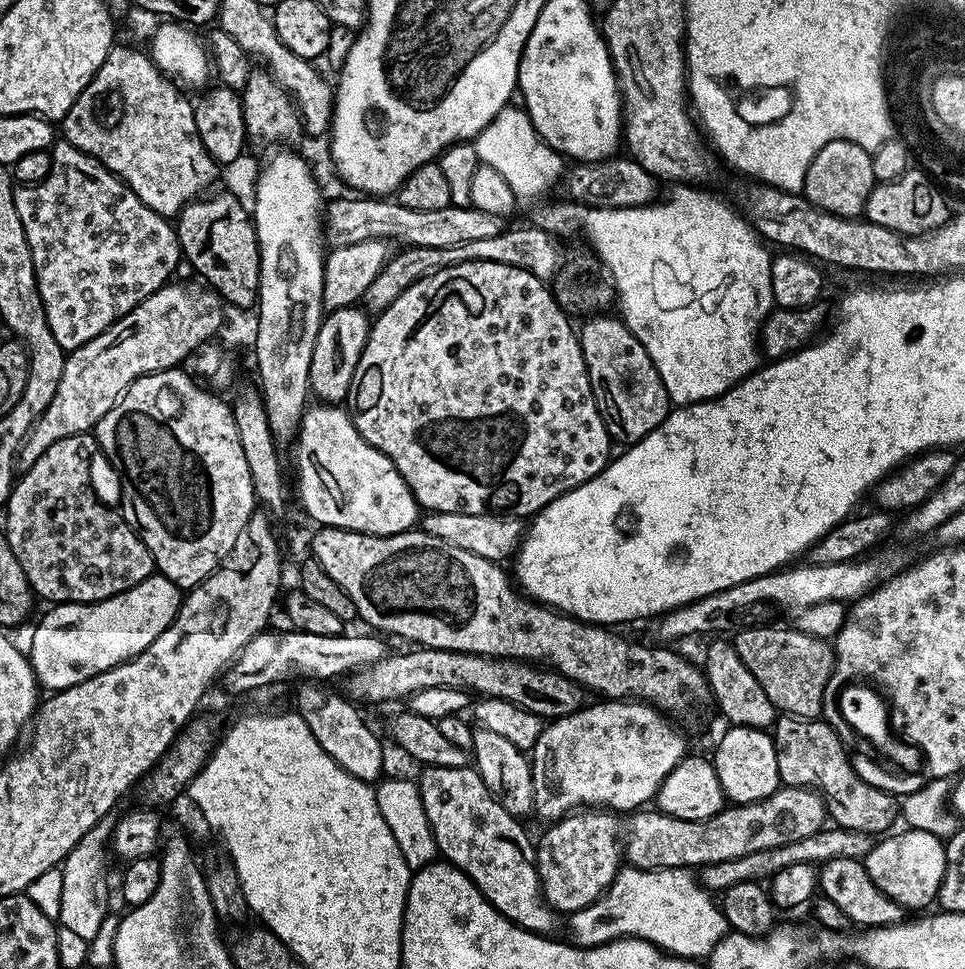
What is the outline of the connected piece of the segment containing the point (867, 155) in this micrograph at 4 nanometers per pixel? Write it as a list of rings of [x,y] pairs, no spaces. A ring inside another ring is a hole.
[[[849,140],[826,142],[818,154],[814,154],[814,162],[806,170],[802,194],[814,206],[839,216],[856,218],[863,213],[866,198],[877,183],[872,165],[872,153]]]

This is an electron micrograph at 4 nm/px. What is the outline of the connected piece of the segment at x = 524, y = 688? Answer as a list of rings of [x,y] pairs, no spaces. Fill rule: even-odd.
[[[416,646],[408,651],[412,652],[405,656],[389,654],[371,668],[351,673],[346,680],[347,695],[356,702],[365,700],[368,704],[380,704],[383,700],[400,700],[403,696],[404,699],[410,698],[418,690],[463,688],[477,697],[504,699],[524,711],[552,720],[574,714],[586,704],[585,689],[555,670],[545,670],[511,658],[478,656],[474,652],[451,652],[445,648]]]

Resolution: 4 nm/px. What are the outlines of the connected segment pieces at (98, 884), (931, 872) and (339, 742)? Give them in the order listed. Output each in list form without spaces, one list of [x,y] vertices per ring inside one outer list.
[[[117,811],[107,812],[90,830],[72,847],[60,865],[62,871],[62,896],[57,921],[63,928],[73,931],[77,941],[89,942],[95,938],[107,915],[108,884],[103,878],[104,858],[108,854],[114,828],[119,820]]]
[[[903,831],[897,836],[888,834],[879,839],[863,862],[878,890],[904,905],[905,909],[912,910],[915,904],[928,904],[931,900],[933,903],[939,897],[940,883],[946,870],[945,841],[929,832]]]
[[[304,682],[299,686],[301,688],[296,692],[295,707],[303,713],[306,726],[310,726],[310,734],[318,738],[318,746],[322,746],[322,750],[326,750],[326,754],[330,754],[330,758],[334,758],[334,762],[338,762],[338,766],[346,770],[346,774],[359,780],[379,781],[385,775],[384,748],[380,745],[379,738],[368,729],[363,714],[356,709],[359,707],[351,699],[341,695],[342,697],[330,697],[325,704],[316,708],[316,700],[327,698],[328,692],[324,689],[327,687],[316,682]]]

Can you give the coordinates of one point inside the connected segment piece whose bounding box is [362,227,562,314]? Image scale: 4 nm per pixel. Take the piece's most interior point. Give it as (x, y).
(531, 249)

